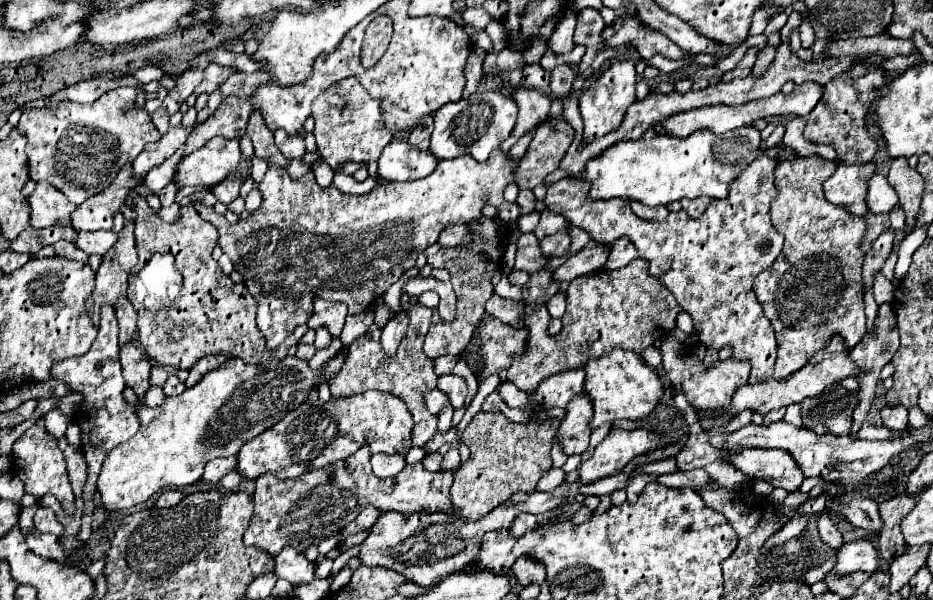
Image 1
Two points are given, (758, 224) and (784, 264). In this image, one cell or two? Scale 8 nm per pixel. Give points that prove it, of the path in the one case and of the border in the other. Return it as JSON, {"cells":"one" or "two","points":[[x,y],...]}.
{"cells":"two","points":[[752,287],[755,277],[773,265],[775,259],[781,254],[784,245],[784,237],[773,227],[770,220],[771,203],[777,197],[778,190]]}

